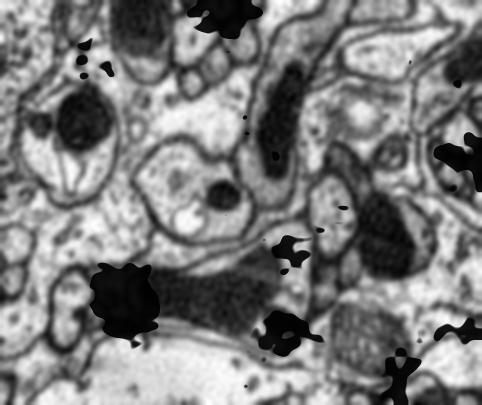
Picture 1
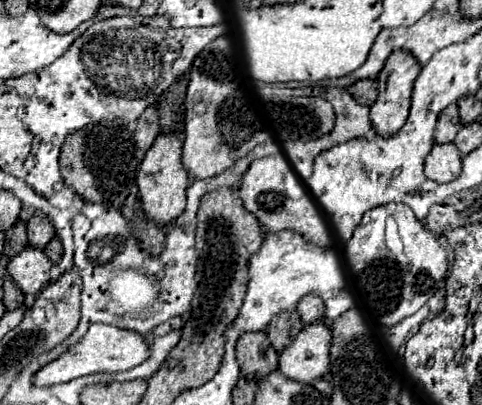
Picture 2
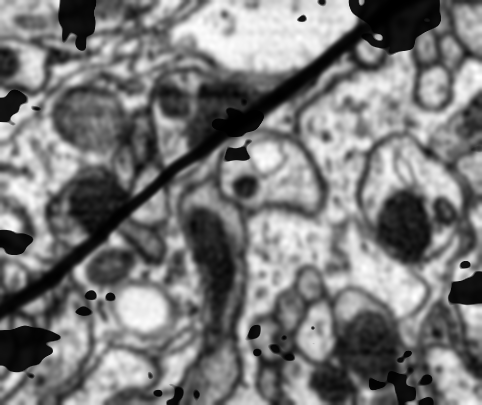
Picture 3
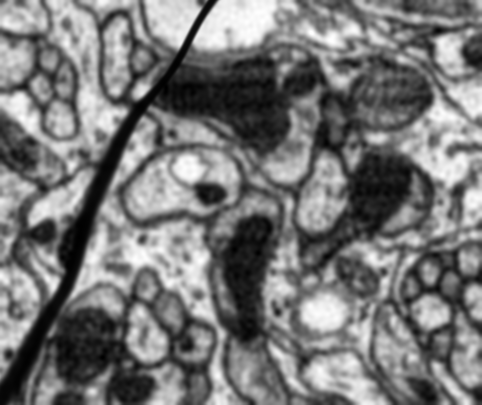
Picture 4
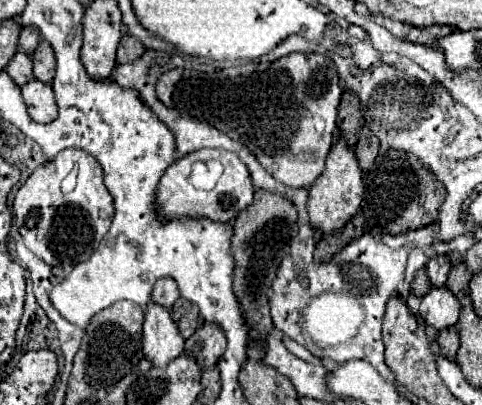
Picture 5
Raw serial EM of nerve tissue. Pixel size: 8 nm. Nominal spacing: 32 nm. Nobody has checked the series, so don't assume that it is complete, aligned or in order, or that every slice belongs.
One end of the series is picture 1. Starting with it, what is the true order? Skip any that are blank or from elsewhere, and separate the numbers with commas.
1, 2, 4, 3, 5

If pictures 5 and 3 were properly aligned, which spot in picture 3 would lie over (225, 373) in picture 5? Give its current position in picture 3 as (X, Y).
(251, 366)

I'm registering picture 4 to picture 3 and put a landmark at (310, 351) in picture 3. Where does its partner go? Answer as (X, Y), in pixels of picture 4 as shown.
(156, 352)

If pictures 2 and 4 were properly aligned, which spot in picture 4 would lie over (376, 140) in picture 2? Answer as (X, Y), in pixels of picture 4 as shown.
(123, 108)

